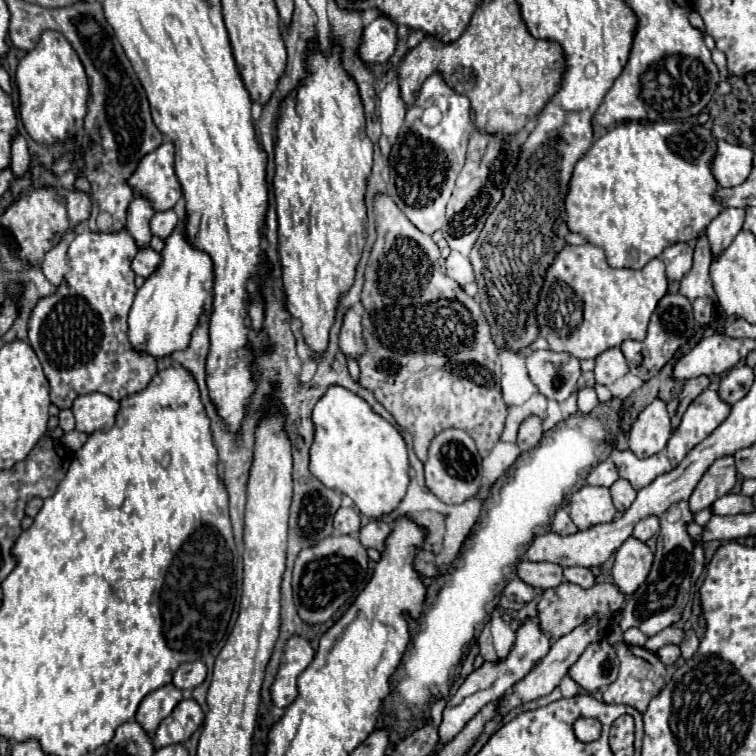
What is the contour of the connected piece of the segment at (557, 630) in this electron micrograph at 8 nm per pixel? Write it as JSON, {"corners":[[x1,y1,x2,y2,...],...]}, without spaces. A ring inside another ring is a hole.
{"corners":[[562,582,560,586,556,588,550,588,550,590,544,590,542,594,542,600,538,604,538,620,540,620,540,626,546,634,554,636,554,638,560,638,564,634,568,634,570,630,574,630,576,626,580,626,582,622,586,622,588,616,596,614,602,622,600,622,600,628,606,630,608,628,608,616,616,610,620,610,624,604,624,596,622,592,616,588,616,584,594,584,592,588,584,590,580,586,574,586,574,584,568,584,568,582]]}

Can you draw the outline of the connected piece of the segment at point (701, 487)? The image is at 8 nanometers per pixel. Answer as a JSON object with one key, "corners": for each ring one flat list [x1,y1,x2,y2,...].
{"corners":[[720,458,716,460,708,472,702,476,702,480,698,482,696,490,692,492,688,504,692,508,692,514,698,514,700,510,704,510,706,506,710,506,712,502,716,502,720,496,728,494,736,484,736,466,734,466,734,458]]}

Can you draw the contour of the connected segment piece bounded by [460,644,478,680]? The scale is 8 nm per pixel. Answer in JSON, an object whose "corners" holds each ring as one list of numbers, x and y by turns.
{"corners":[[472,644,472,648,470,648,470,652,468,652,468,656,464,658,464,662,462,662,462,672,460,672,460,680,464,680,472,670,474,670,474,658,476,658,476,654,478,654,478,644]]}

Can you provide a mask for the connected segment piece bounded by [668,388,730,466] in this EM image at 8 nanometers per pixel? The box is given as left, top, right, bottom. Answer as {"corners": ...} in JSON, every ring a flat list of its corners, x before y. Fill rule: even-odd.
{"corners":[[714,388,704,390,684,412,674,436,668,440,668,458,676,466,692,446,708,438,730,412,730,404,720,400]]}

